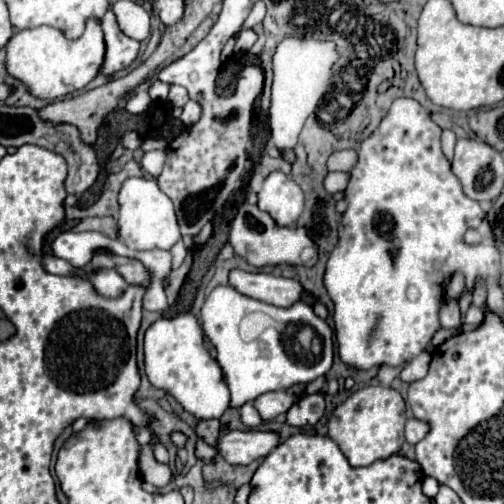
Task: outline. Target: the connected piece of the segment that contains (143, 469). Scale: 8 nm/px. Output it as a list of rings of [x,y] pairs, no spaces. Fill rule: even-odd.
[[[146,444],[146,446],[140,448],[140,454],[138,454],[138,470],[140,470],[140,476],[146,482],[150,482],[150,484],[154,484],[158,488],[166,486],[172,480],[172,472],[170,472],[168,464],[162,464],[162,462],[158,462],[154,458],[150,444]]]

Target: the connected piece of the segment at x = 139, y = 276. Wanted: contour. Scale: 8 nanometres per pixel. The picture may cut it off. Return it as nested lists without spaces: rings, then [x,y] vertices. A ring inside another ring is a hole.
[[[98,252],[92,258],[92,266],[94,268],[116,268],[128,284],[136,284],[136,286],[142,286],[142,288],[150,288],[150,282],[152,282],[150,270],[140,260],[110,256],[110,254]]]

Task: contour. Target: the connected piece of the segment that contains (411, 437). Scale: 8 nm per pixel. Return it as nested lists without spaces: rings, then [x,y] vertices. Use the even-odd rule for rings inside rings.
[[[418,418],[406,420],[406,440],[408,440],[410,444],[420,442],[420,440],[428,434],[428,430],[430,430],[430,426],[428,426],[428,422],[424,422],[424,420],[418,420]]]

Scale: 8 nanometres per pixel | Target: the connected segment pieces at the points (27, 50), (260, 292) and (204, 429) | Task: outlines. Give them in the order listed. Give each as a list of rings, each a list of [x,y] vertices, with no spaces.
[[[88,20],[84,34],[76,40],[68,40],[64,32],[52,26],[20,30],[8,40],[6,52],[6,66],[10,76],[24,82],[30,88],[32,96],[42,100],[56,100],[82,90],[100,74],[100,64],[104,64],[106,48],[100,22]]]
[[[232,270],[230,286],[250,298],[256,298],[274,306],[282,306],[282,308],[292,306],[304,294],[304,288],[298,280],[282,278],[282,276],[274,278],[272,274],[266,274],[266,272],[250,274],[244,270]]]
[[[200,420],[194,426],[194,432],[198,438],[202,438],[210,446],[218,446],[218,436],[220,436],[220,420]]]

